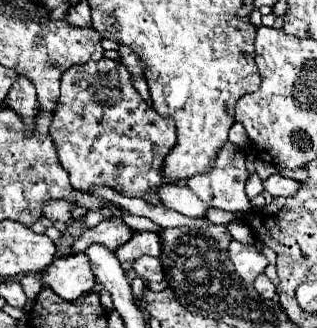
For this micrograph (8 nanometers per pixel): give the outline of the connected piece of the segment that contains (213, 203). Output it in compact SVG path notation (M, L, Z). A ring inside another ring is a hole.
M226 141L222 145L222 149L218 151L216 159L214 159L214 167L206 173L200 173L200 175L194 175L186 181L186 185L202 199L206 201L210 207L216 207L216 209L224 209L224 211L230 211L230 213L248 213L252 209L246 193L244 193L244 185L246 185L246 179L248 179L248 171L246 171L246 157L244 157L244 151Z

